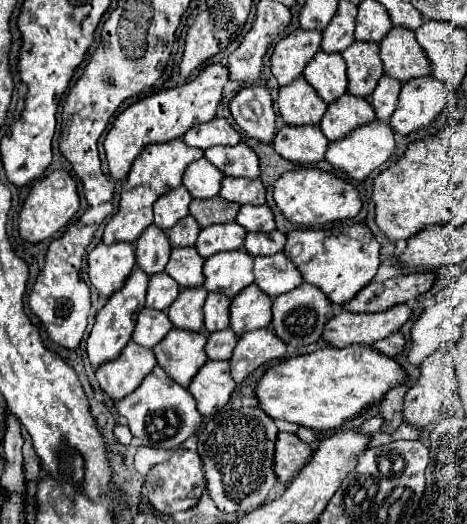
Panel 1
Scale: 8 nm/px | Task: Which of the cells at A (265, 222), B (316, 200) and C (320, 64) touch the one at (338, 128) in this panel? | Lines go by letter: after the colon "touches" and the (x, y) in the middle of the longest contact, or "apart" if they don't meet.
A: apart
B: apart
C: touches (336, 98)

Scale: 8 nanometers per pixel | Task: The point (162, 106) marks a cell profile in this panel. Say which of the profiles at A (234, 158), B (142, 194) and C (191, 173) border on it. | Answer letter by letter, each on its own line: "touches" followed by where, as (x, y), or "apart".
A: apart
B: touches (144, 147)
C: apart

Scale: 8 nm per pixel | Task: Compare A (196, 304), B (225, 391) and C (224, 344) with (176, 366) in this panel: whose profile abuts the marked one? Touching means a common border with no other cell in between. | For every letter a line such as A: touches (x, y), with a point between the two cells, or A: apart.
A: touches (188, 329)
B: touches (196, 373)
C: touches (205, 345)

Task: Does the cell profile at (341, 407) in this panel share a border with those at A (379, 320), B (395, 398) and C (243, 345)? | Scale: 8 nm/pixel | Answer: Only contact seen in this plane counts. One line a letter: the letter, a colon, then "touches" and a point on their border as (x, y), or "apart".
A: touches (349, 345)
B: touches (392, 387)
C: touches (277, 359)

